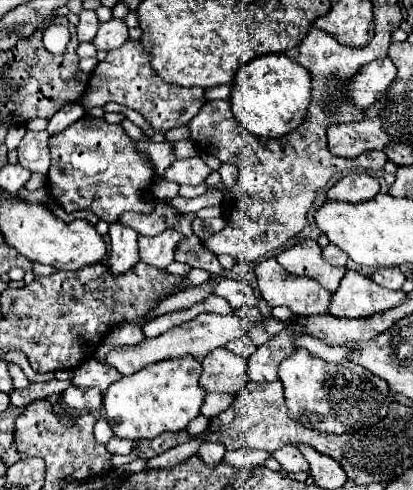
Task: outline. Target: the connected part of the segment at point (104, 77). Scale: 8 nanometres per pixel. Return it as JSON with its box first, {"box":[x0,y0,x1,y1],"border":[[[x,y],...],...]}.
{"box":[80,40,206,132],"border":[[[126,40],[120,48],[110,50],[106,58],[94,68],[86,92],[80,100],[86,112],[90,108],[104,108],[106,102],[118,102],[126,108],[132,108],[140,112],[154,130],[168,132],[172,126],[188,124],[198,114],[206,98],[204,88],[182,88],[166,84],[162,78],[156,76],[150,64],[150,54],[142,48],[140,40]]]}

